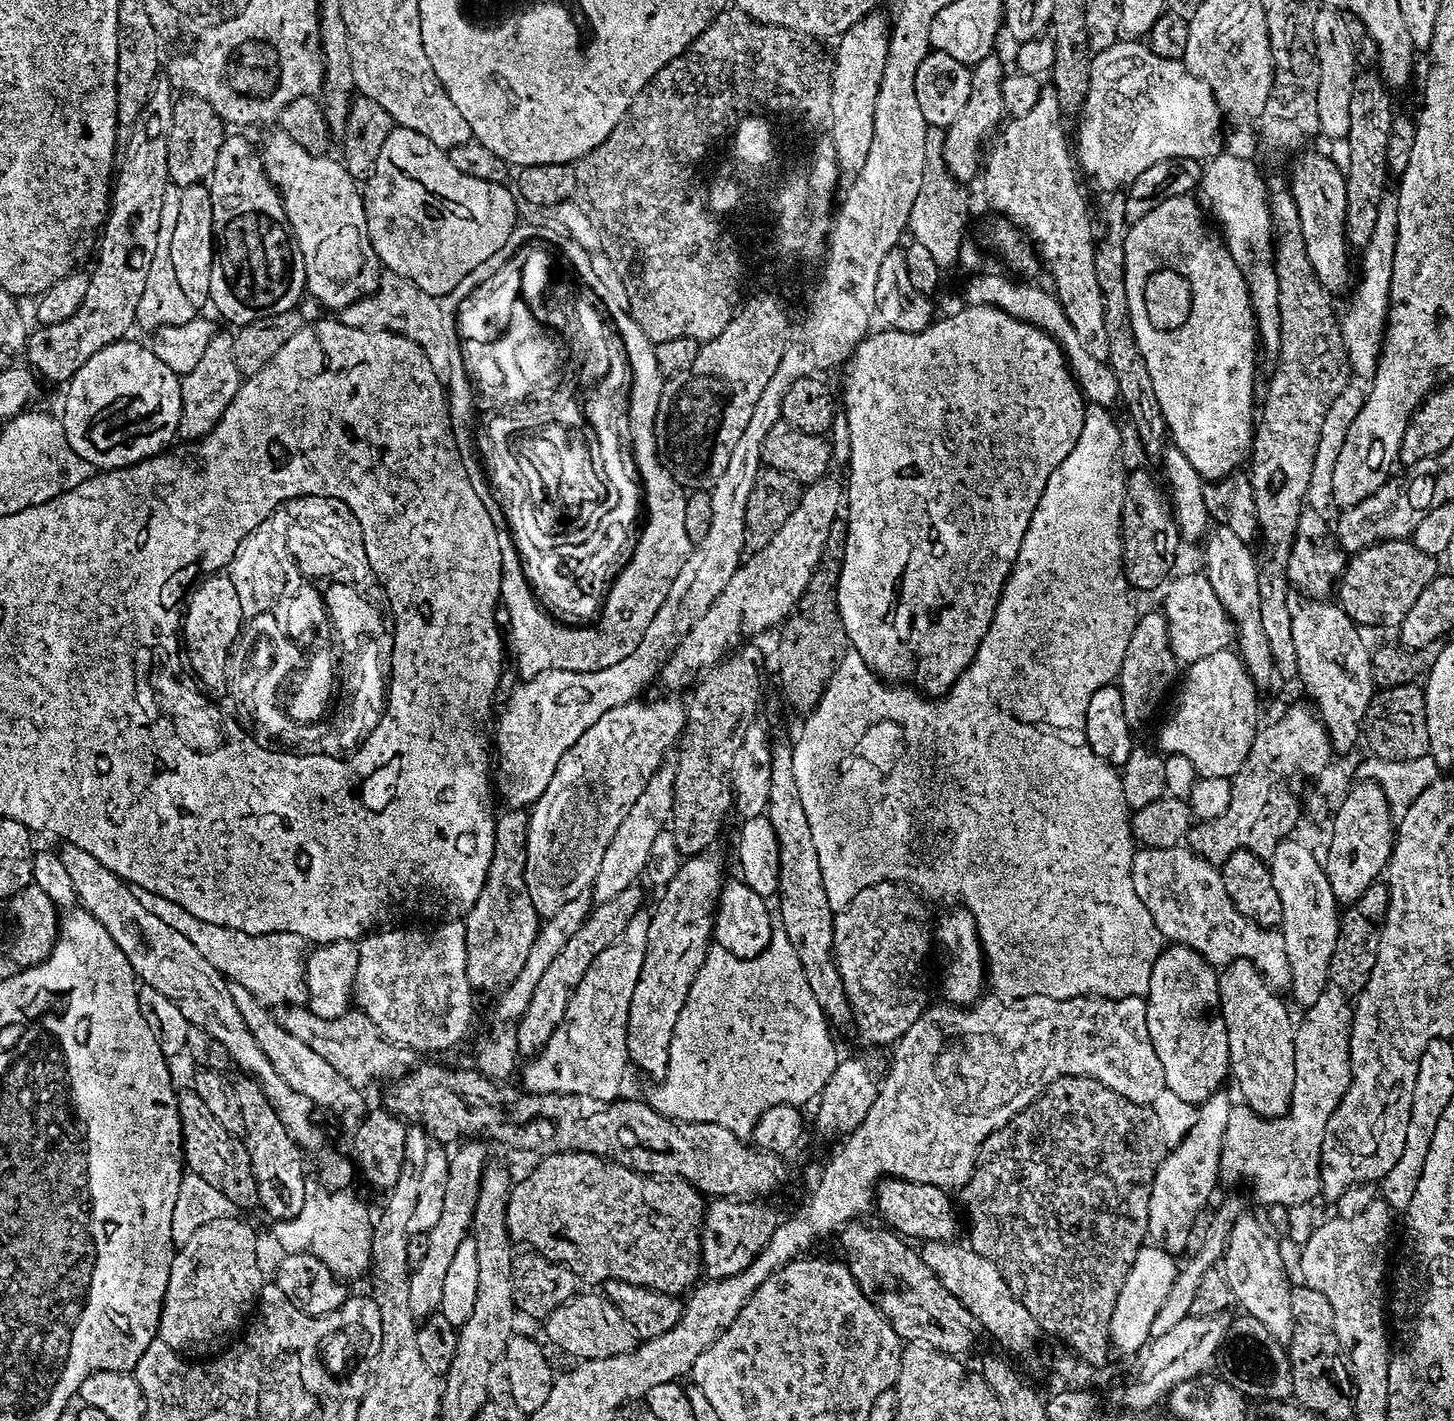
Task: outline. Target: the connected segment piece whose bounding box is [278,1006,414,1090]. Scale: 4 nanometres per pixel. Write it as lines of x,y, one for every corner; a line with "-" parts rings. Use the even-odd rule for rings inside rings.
284,1006
278,1012
278,1019
281,1026
294,1038
306,1042
314,1054
326,1058
342,1078
346,1078
354,1087
361,1090
367,1089
367,1084
375,1082
379,1076
388,1076
391,1072
403,1073
411,1069
414,1064
413,1049
401,1048
399,1044
391,1044
378,1030
374,1022
365,1012
349,1010
344,1016
327,1020
312,1013
307,1006

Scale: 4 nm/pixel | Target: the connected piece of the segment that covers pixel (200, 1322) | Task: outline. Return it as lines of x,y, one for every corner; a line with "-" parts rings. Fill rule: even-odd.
236,1216
220,1218
193,1229
188,1240
173,1253
167,1290
161,1301
158,1338
170,1349
219,1351
227,1345
228,1338
239,1328
246,1312
251,1311
259,1297
266,1277
263,1276
256,1252
256,1236
253,1230

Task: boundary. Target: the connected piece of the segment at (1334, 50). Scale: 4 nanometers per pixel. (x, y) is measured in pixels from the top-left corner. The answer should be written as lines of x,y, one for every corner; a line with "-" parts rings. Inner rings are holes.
1321,7
1314,18
1314,44
1319,67
1317,110
1319,135
1328,136
1329,141
1345,139
1350,130
1350,93
1354,90
1358,71
1351,36
1352,30
1346,26
1339,9

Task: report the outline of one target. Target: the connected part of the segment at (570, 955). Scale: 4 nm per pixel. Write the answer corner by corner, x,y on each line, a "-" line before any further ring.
639,883
632,884
626,890
622,890
622,894
610,898
610,902
596,904
592,914
585,918
584,925
576,928
574,936
559,951
558,958
547,967
546,974
542,975
538,986
534,989
529,1008
514,1028
516,1050
521,1057
535,1057
536,1053
544,1048
556,1027
563,1024
566,1006
570,1002
572,992
578,986
578,982
582,982
582,974
586,974
590,962
594,962
594,958
598,958
598,954
602,954
606,946
621,939
634,914
638,914
645,907
644,892
640,887

